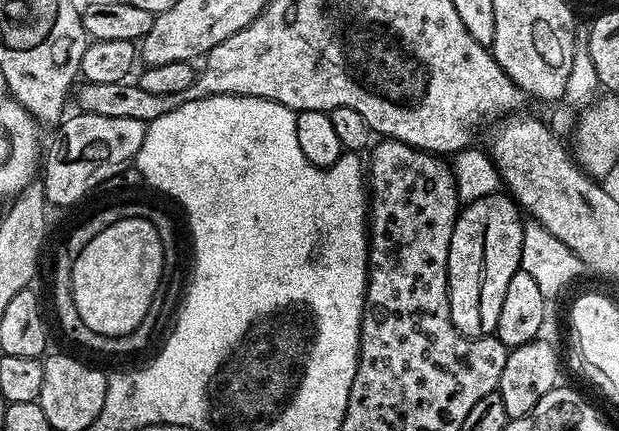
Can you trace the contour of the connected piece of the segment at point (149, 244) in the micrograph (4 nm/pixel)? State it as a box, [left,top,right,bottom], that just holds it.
[69,216,165,337]

